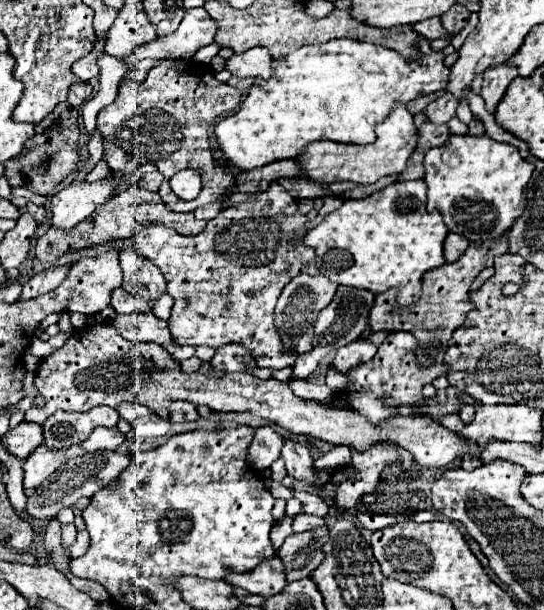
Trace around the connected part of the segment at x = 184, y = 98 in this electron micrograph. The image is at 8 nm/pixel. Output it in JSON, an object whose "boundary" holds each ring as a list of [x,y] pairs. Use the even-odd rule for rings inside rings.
{"boundary":[[[167,59],[157,67],[149,69],[143,81],[121,83],[117,99],[103,107],[97,115],[97,129],[103,133],[105,161],[113,171],[133,173],[145,163],[155,163],[159,173],[165,177],[165,183],[159,187],[161,199],[175,211],[193,211],[217,203],[223,189],[231,187],[235,177],[227,173],[211,155],[209,147],[209,127],[221,115],[237,109],[241,103],[241,91],[219,83],[211,65],[201,65],[185,59]],[[181,169],[195,169],[205,189],[193,201],[181,201],[169,187],[169,179]],[[209,189],[209,195],[205,195]],[[209,197],[209,199],[207,199]]]}

